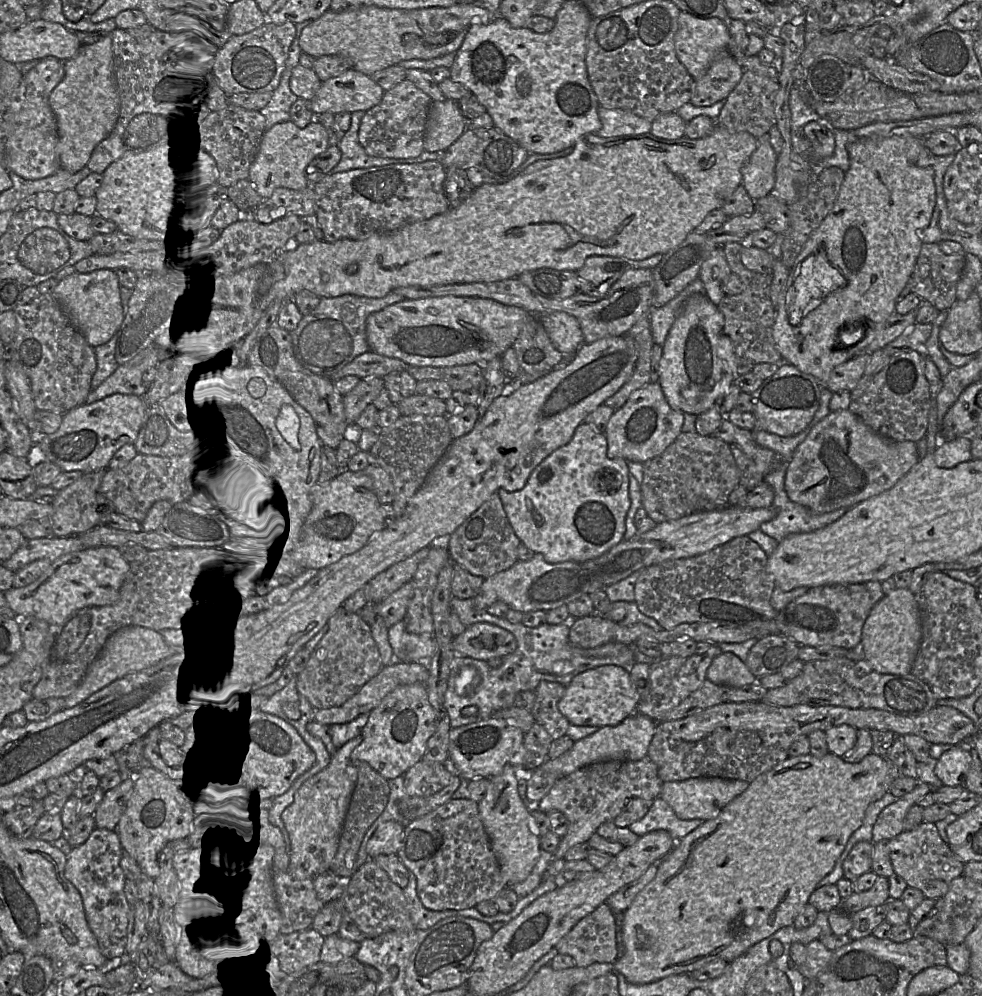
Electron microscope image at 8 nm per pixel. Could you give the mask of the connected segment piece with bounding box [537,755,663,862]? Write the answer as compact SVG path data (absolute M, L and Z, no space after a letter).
M647 755L637 761L609 760L592 763L559 777L537 803L537 809L541 812L558 810L568 821L567 832L552 853L551 862L562 859L572 846L587 842L598 826L613 821L631 799L654 800L659 797L662 783L656 764Z

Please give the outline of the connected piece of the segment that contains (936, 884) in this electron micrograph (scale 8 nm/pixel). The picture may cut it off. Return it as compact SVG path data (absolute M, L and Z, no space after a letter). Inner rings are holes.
M921 823L912 831L903 831L886 842L894 874L904 879L909 887L919 889L927 899L938 900L945 896L951 882L963 874L965 863L958 858L939 835L935 823Z

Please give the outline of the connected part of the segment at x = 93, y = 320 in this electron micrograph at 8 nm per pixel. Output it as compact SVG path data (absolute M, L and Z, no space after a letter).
M101 269L90 273L74 273L59 281L52 296L60 304L73 326L94 348L107 343L120 329L125 314L121 302L120 283L116 271Z

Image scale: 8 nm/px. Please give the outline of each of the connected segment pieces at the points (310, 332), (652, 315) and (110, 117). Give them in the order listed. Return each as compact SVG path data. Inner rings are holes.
M390 292L382 298L350 294L320 298L317 307L309 314L303 315L297 327L290 332L295 358L302 367L312 373L330 377L355 357L370 351L366 336L367 317L403 300L401 295L394 292Z
M699 278L691 282L682 292L663 307L651 308L648 316L650 318L654 344L660 346L664 344L667 334L683 305L691 296L696 294L705 295L703 283Z
M107 34L95 43L82 45L74 57L64 61L64 78L49 96L57 121L57 153L61 168L71 173L87 166L93 150L114 130L120 115L114 42L112 36Z

